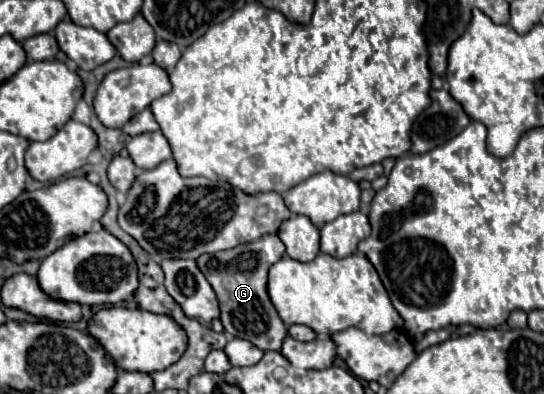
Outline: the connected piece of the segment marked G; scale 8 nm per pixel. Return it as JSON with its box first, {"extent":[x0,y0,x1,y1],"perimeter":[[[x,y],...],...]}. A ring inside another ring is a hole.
{"extent":[196,234,286,350],"perimeter":[[[276,234],[262,236],[260,240],[240,244],[230,250],[216,254],[202,254],[196,258],[200,272],[206,276],[214,288],[220,302],[220,320],[226,328],[226,334],[234,338],[244,338],[258,346],[260,350],[280,350],[282,340],[286,338],[286,326],[280,320],[276,308],[272,306],[266,290],[268,268],[284,256],[284,244]]]}

